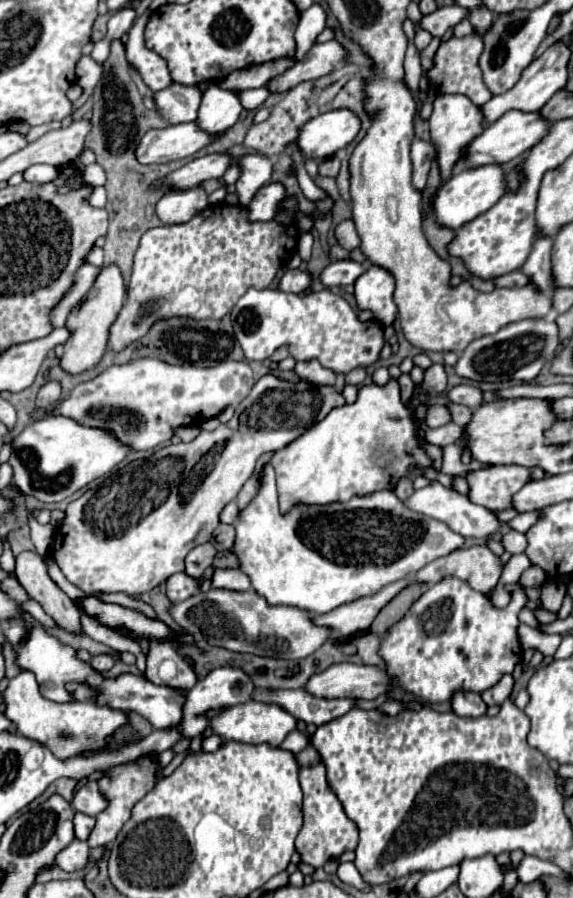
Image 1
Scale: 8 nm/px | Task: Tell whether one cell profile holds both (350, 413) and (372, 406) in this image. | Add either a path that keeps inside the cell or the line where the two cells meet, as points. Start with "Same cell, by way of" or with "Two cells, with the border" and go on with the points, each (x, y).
Same cell, by way of (351, 412)

